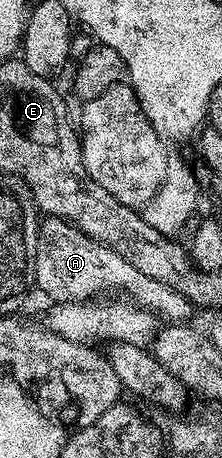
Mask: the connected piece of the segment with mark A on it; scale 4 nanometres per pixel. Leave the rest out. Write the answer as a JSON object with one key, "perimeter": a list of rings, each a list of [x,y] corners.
{"perimeter":[[[50,216],[43,218],[39,224],[32,279],[37,290],[39,287],[54,303],[84,303],[97,300],[99,296],[109,296],[106,295],[109,291],[127,291],[137,306],[153,313],[159,320],[166,319],[162,321],[174,325],[189,320],[186,318],[196,311],[194,304],[176,293],[176,289],[160,281],[152,281],[152,277],[144,277],[140,269],[128,265],[124,257],[88,237],[79,227]]]}

